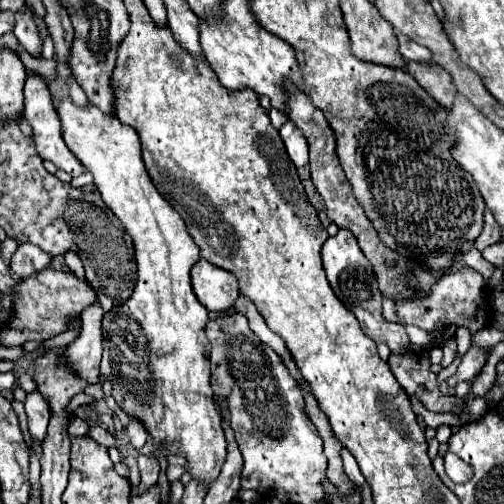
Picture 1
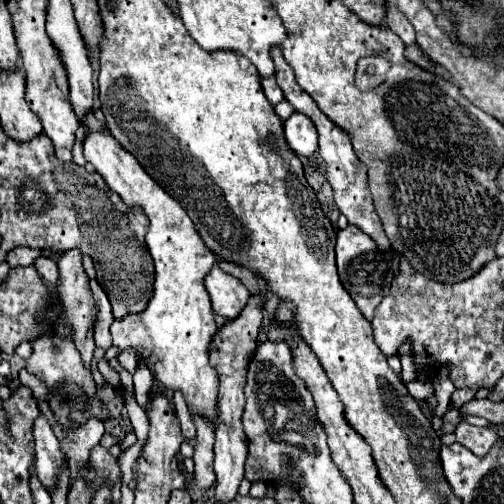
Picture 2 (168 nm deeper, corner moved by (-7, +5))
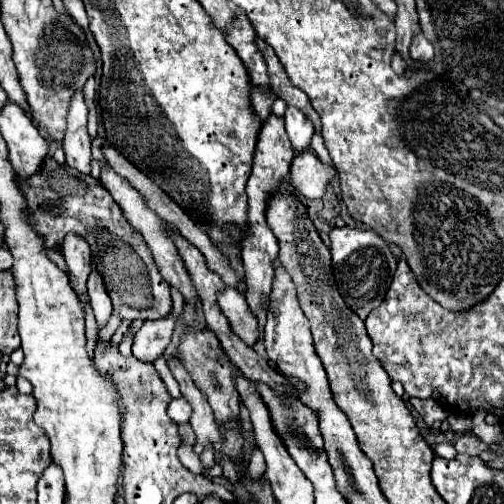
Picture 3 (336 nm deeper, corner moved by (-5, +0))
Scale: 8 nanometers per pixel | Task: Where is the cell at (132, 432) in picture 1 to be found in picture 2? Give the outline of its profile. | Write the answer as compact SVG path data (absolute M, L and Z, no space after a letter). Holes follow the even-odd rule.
M140 360L136 366L136 372L134 372L134 396L140 406L144 406L148 402L148 394L152 390L152 384L154 384L152 370L148 368L146 362Z

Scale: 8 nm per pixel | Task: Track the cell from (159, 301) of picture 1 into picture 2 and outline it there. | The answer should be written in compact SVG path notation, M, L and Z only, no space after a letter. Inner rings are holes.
M108 130L90 132L86 136L84 156L104 178L110 190L124 200L124 204L140 204L142 212L150 220L146 244L156 268L154 296L142 314L126 316L124 320L112 324L110 332L114 346L120 350L128 346L138 348L138 358L146 360L160 386L180 388L192 414L216 420L218 380L214 368L208 364L208 344L218 326L214 322L208 290L204 286L204 278L216 264L216 256L202 242L184 208L172 196L168 196L144 172L144 168L140 168L132 154L124 152L124 148L116 144Z

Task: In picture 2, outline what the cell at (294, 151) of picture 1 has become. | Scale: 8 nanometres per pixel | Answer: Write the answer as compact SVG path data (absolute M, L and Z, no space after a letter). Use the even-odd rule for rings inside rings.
M294 112L284 122L284 134L288 140L288 146L304 158L310 158L318 150L318 134L312 124L312 120L300 112Z

